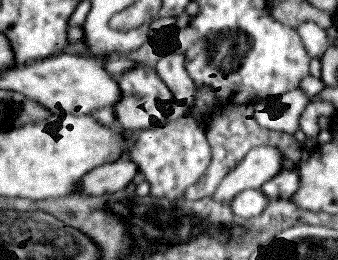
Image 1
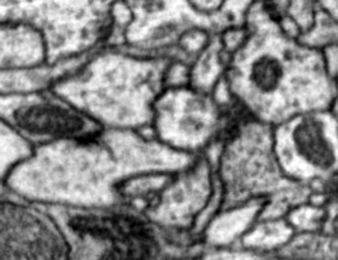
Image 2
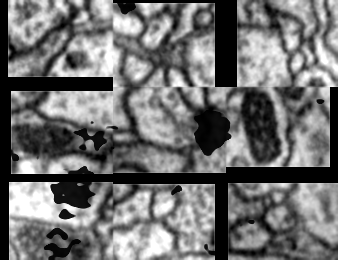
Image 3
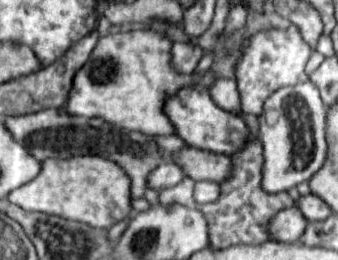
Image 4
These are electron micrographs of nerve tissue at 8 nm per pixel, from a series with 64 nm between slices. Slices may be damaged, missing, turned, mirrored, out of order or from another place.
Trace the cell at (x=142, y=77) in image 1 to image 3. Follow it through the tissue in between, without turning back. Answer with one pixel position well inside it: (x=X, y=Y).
(x=160, y=116)

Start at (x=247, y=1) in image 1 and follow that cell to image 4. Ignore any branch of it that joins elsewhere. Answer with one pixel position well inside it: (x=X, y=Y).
(x=276, y=59)

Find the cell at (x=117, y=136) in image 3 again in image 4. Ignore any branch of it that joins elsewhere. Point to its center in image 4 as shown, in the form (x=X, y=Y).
(x=172, y=144)

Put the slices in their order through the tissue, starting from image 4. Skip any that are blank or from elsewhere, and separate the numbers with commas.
4, 3, 2, 1

